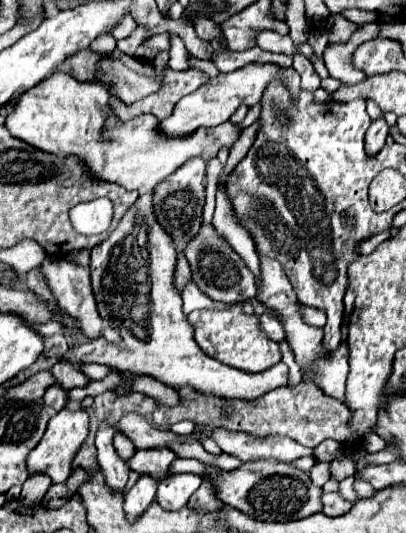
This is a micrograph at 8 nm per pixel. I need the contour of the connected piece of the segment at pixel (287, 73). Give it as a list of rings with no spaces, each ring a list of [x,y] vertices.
[[[248,64],[248,66],[240,68],[240,70],[230,72],[230,74],[218,74],[216,78],[208,80],[208,84],[200,86],[196,92],[184,96],[176,104],[172,116],[168,116],[168,118],[158,122],[158,132],[162,136],[176,136],[178,138],[178,136],[190,136],[190,132],[196,132],[198,128],[218,126],[222,122],[226,122],[240,104],[246,104],[246,106],[258,104],[266,84],[270,80],[274,80],[274,78],[282,80],[292,96],[298,96],[298,92],[300,92],[300,76],[292,68],[280,68],[276,64]]]

